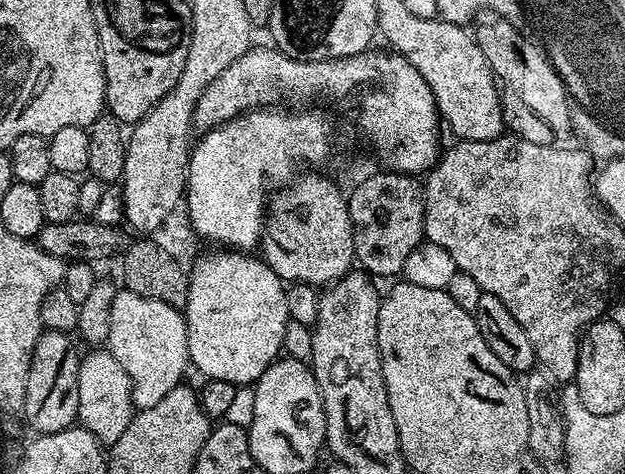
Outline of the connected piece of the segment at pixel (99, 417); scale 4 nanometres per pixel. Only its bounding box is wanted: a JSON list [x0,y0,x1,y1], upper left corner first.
[77,347,134,447]

